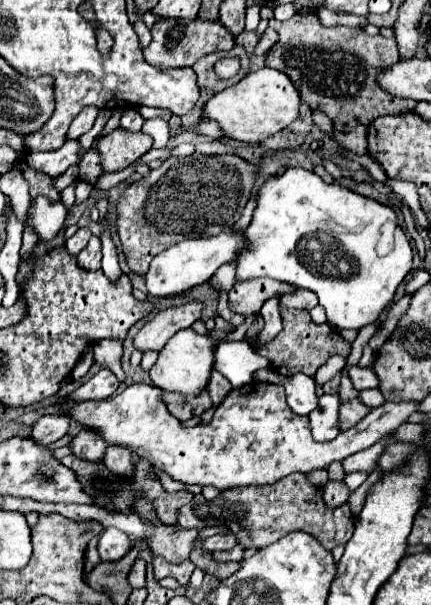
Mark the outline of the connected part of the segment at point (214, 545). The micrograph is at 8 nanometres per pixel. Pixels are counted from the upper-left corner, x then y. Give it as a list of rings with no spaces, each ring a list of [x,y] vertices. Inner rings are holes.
[[[214,535],[214,537],[206,539],[206,541],[202,541],[200,545],[208,553],[212,553],[212,551],[226,551],[226,549],[232,549],[236,545],[236,539],[234,539],[234,535]]]

